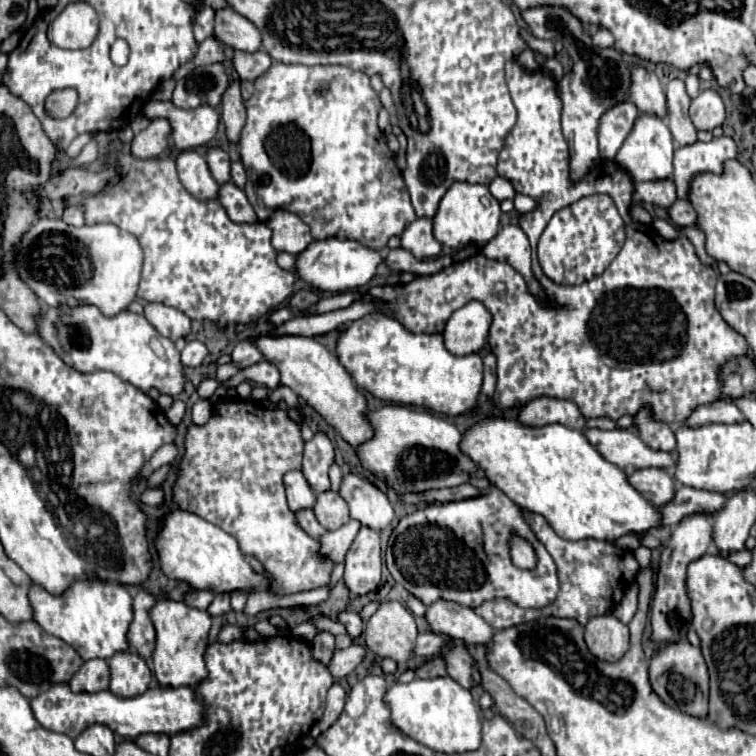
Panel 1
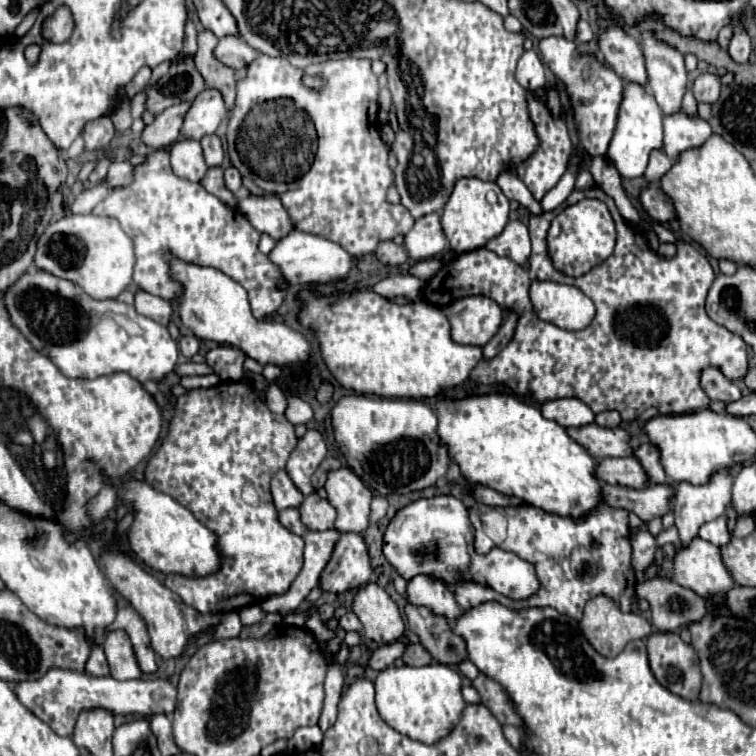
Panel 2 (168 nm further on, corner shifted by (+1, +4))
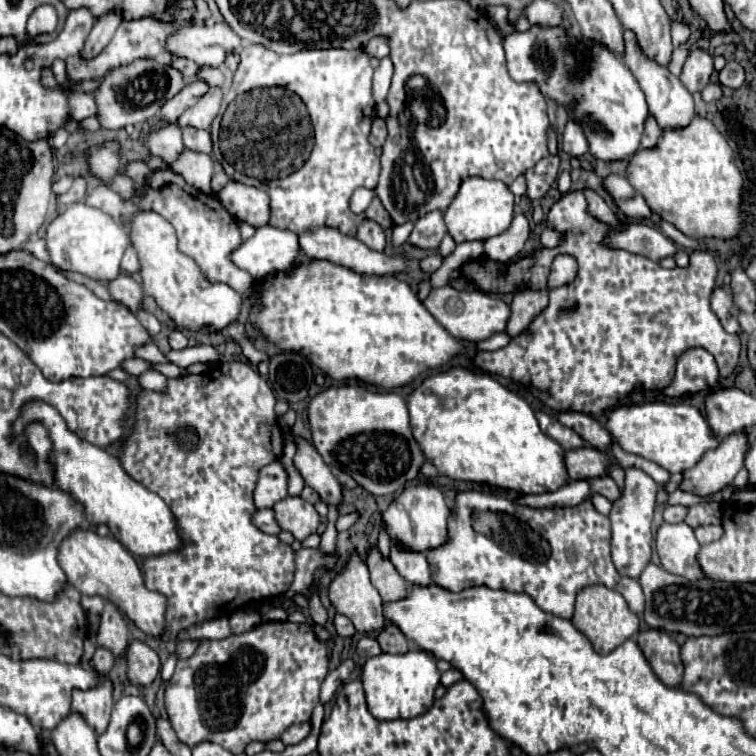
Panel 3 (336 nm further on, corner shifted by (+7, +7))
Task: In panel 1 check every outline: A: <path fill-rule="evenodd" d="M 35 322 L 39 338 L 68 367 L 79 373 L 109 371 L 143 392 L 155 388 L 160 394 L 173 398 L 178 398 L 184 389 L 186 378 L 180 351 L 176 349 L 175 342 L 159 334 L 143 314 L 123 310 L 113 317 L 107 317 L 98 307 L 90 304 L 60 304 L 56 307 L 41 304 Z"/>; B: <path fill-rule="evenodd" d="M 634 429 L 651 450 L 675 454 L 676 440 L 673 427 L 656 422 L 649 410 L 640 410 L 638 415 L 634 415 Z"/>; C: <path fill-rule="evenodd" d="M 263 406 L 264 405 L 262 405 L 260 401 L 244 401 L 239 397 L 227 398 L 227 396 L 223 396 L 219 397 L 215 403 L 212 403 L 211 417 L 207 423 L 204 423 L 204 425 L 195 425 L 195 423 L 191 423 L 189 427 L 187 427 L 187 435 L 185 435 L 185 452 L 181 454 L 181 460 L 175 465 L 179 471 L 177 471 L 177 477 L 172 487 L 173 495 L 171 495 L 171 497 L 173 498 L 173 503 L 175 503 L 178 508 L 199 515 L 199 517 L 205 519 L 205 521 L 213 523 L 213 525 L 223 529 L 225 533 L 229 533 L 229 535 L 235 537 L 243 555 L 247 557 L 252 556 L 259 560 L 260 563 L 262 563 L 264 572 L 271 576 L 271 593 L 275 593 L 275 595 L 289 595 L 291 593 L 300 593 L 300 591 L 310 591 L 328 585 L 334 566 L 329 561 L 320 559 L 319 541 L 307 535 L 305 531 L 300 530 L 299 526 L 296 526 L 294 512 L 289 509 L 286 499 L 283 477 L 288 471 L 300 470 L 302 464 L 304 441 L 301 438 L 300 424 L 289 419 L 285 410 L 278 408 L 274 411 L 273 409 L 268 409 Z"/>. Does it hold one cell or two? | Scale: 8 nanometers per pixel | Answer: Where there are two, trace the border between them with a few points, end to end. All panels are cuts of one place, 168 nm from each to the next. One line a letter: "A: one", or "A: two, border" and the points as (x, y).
A: one
B: one
C: one

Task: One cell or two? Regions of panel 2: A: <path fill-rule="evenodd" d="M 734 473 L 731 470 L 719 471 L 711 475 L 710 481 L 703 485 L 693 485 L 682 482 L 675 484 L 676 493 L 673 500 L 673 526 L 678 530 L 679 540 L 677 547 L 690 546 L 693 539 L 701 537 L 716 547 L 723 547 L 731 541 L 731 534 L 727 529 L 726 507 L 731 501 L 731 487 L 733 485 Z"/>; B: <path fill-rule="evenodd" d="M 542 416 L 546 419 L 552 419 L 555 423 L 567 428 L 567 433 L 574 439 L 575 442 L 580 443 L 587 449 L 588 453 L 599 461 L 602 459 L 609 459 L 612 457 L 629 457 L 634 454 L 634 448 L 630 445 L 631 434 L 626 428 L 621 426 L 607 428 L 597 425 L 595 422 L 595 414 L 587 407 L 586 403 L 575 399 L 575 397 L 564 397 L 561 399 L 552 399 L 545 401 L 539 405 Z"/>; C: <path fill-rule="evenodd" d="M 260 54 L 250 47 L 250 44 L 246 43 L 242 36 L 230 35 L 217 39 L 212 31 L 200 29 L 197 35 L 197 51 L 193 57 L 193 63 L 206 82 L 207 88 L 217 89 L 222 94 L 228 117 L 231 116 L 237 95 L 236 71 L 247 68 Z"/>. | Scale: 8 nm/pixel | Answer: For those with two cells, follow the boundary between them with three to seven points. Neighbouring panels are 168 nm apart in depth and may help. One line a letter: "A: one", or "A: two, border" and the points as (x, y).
A: two, border (725, 515), (706, 522), (698, 530), (699, 536)
B: two, border (594, 422), (580, 426), (567, 428)
C: two, border (219, 39), (213, 54), (235, 71)

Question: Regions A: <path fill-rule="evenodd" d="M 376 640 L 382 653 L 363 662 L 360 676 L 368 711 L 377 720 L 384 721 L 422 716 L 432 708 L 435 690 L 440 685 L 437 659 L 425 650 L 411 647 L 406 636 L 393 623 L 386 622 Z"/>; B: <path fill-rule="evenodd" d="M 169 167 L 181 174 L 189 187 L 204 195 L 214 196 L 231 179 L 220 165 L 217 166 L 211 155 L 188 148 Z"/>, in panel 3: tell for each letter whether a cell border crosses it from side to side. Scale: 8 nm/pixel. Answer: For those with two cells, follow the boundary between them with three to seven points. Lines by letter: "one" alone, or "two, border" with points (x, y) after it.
A: two, border (410, 646), (403, 653), (382, 652)
B: two, border (216, 165), (210, 178), (210, 188), (213, 194)

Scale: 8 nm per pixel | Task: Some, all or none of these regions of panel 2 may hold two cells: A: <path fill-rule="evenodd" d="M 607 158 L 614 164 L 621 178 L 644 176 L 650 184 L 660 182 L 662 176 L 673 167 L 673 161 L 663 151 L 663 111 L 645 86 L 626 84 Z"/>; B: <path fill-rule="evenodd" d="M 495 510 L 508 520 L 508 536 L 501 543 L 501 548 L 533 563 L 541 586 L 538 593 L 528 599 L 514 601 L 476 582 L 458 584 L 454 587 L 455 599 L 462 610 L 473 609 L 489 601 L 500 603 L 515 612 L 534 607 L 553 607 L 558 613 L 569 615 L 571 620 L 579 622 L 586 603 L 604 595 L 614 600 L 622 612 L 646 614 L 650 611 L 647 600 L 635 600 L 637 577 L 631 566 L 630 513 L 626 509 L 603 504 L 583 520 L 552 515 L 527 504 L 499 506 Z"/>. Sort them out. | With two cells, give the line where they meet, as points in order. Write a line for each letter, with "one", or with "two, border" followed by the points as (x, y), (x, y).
A: two, border (662, 150), (654, 149), (649, 154), (648, 162), (643, 172), (644, 175)
B: one

